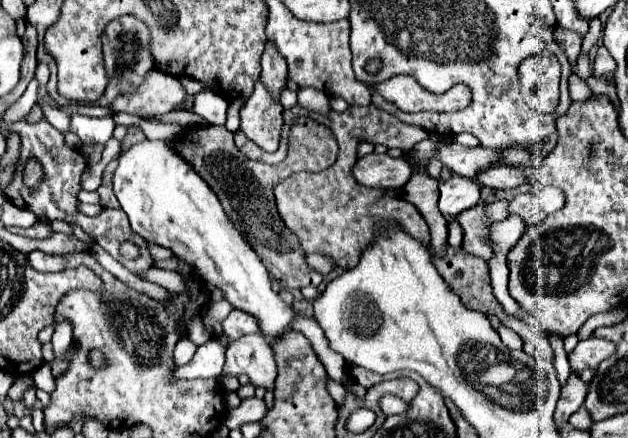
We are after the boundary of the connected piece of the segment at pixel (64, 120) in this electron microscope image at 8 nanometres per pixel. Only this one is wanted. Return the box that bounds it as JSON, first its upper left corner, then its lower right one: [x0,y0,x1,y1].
[38,100,70,134]

